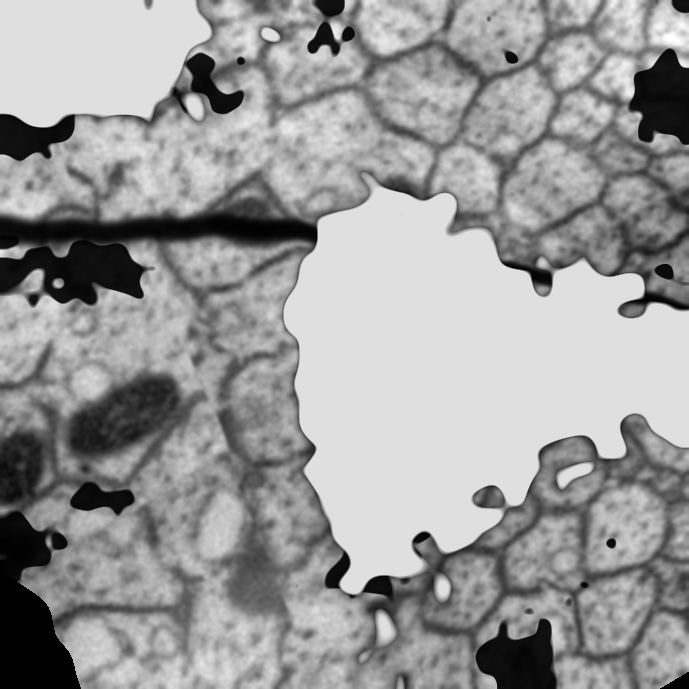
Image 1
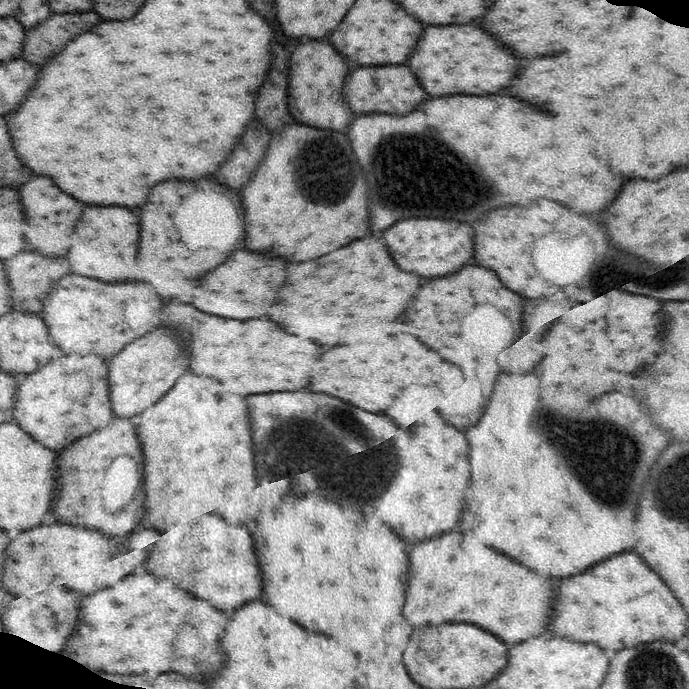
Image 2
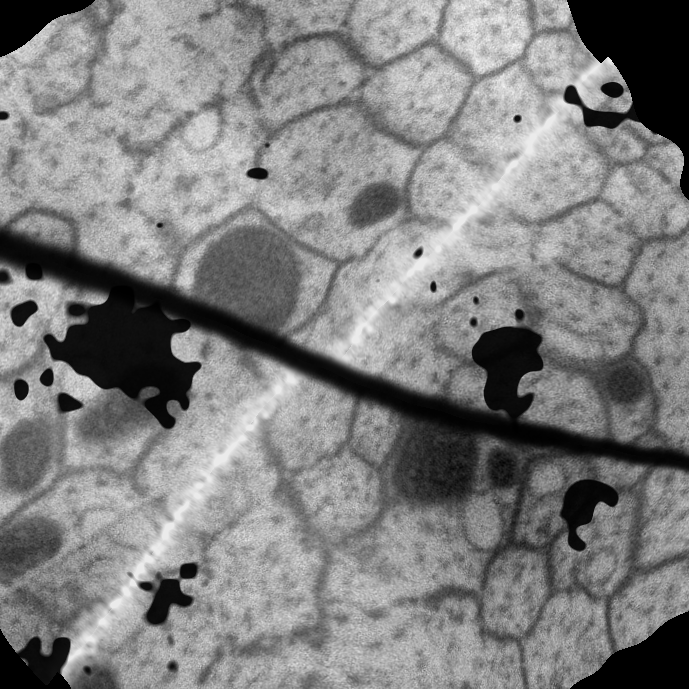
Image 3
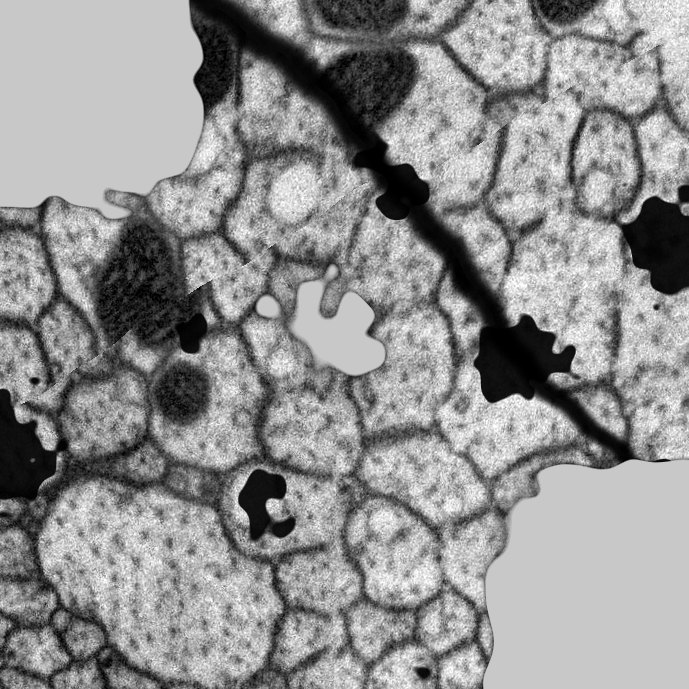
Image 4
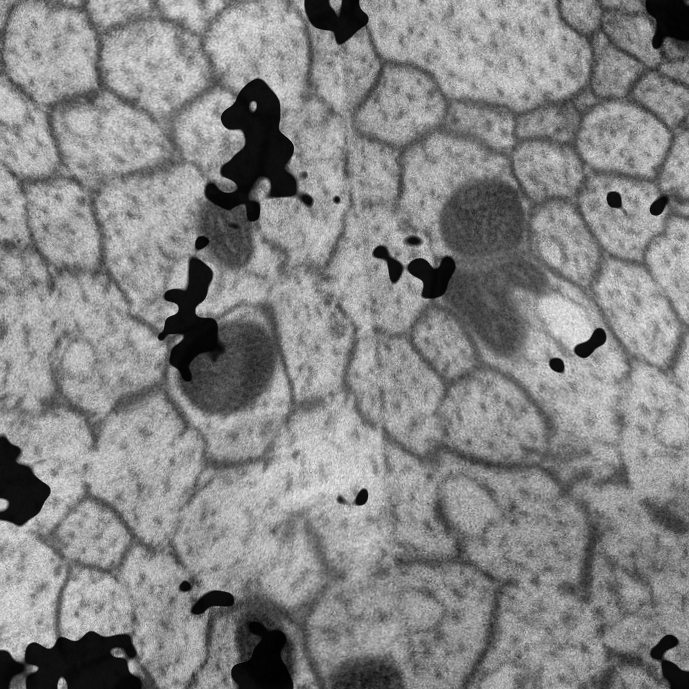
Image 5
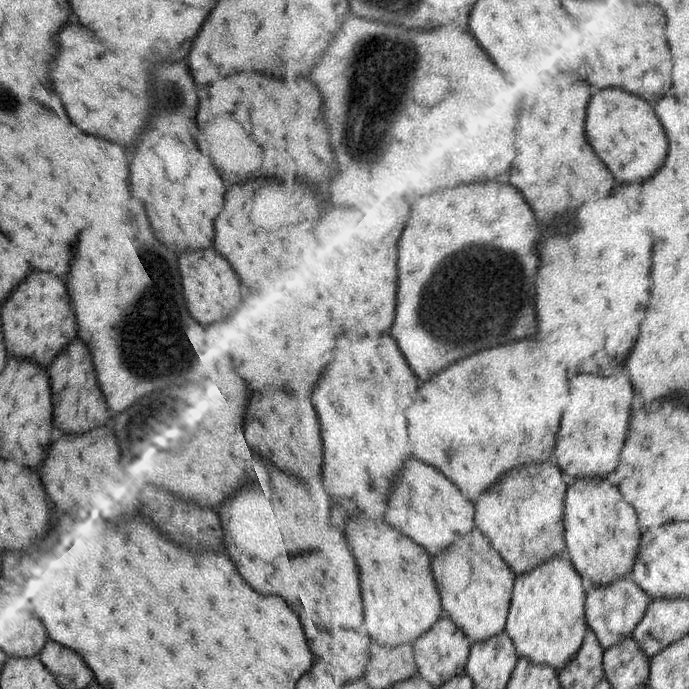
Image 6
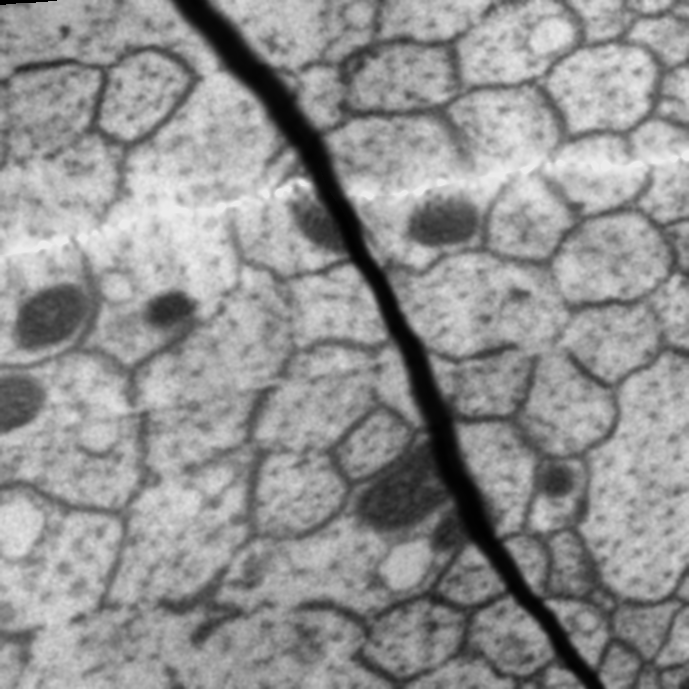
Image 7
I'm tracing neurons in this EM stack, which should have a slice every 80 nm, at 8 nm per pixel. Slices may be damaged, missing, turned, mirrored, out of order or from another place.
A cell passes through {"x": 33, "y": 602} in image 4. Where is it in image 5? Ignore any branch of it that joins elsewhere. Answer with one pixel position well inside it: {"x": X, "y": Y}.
{"x": 635, "y": 33}

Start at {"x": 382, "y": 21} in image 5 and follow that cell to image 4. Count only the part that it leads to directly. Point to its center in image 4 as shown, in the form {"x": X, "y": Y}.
{"x": 156, "y": 570}

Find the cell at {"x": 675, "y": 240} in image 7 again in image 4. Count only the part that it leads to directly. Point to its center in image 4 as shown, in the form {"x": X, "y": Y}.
{"x": 374, "y": 630}

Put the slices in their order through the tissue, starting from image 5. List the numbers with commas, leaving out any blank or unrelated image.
5, 7, 3, 1, 6, 2, 4

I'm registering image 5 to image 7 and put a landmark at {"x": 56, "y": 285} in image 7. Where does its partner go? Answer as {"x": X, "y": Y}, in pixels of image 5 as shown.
{"x": 240, "y": 650}

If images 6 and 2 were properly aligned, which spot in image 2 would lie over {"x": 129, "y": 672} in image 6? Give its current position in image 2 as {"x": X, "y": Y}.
{"x": 94, "y": 48}

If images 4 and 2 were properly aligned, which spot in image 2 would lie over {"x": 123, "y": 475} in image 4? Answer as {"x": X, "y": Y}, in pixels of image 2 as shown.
{"x": 277, "y": 87}

